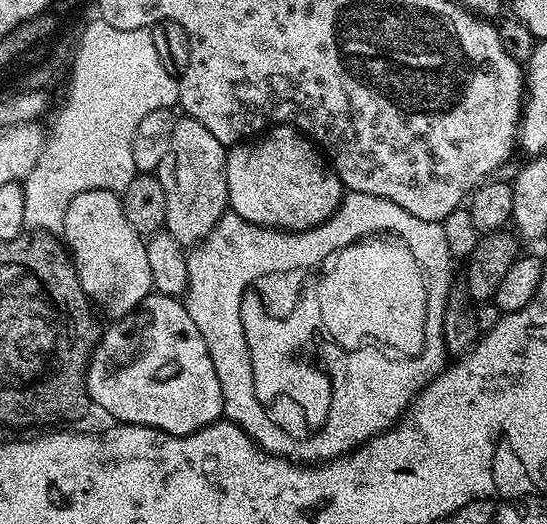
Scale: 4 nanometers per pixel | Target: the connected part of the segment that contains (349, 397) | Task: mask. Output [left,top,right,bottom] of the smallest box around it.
[182,191,454,465]

